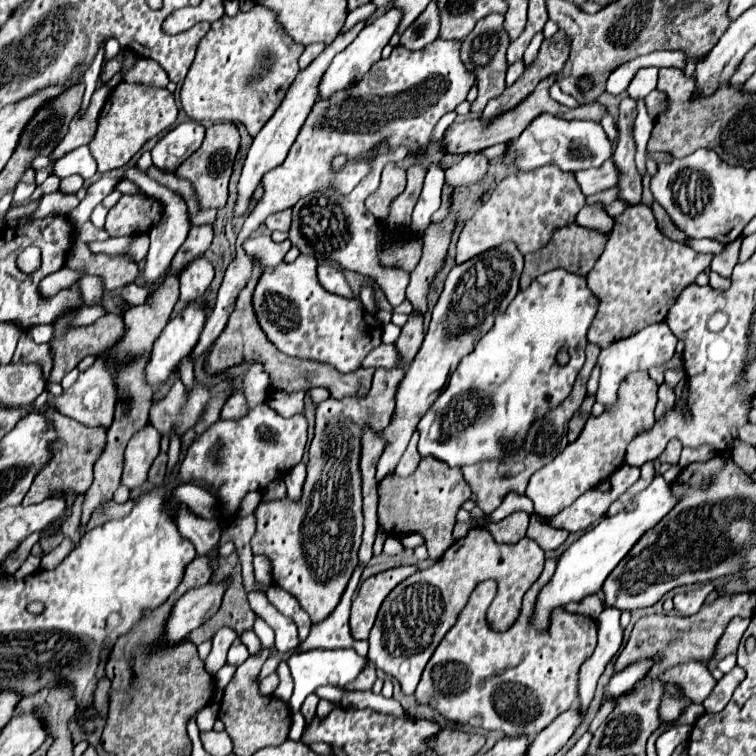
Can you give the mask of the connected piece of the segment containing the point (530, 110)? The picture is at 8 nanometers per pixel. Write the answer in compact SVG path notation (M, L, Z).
M557 74L545 78L535 92L531 92L531 96L527 96L527 100L523 100L523 104L519 104L519 108L513 108L511 112L507 112L507 116L499 116L499 120L493 120L491 124L481 124L477 118L475 120L467 120L463 124L453 124L447 128L445 132L445 148L449 152L477 152L481 148L493 146L493 144L501 144L507 140L513 140L515 136L519 136L519 132L523 132L523 128L539 114L539 112L549 112L549 86L553 84L553 80L557 80Z

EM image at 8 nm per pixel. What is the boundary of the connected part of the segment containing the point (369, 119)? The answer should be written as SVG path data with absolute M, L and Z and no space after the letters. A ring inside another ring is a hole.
M437 38L421 50L395 46L391 56L375 62L373 68L355 86L337 92L331 100L315 102L285 162L263 176L265 194L251 210L237 236L235 256L225 272L217 304L207 316L199 342L189 354L189 360L195 362L205 350L213 346L213 342L225 330L237 296L251 278L253 260L243 250L243 242L265 222L269 214L287 210L295 206L295 202L299 202L303 196L321 188L333 188L339 196L347 196L371 172L371 154L379 144L387 144L391 148L405 146L409 150L409 156L421 162L425 150L431 144L431 134L439 118L445 112L455 110L467 98L473 82L475 76L463 66L459 58L459 42ZM339 154L347 156L347 164L341 170L333 170L333 158Z

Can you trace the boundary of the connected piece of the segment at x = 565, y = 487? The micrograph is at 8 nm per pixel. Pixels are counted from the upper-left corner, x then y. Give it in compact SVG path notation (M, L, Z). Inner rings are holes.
M635 372L627 376L619 388L619 404L611 412L603 412L599 418L591 416L581 430L579 438L571 442L555 460L537 470L527 486L527 496L535 504L535 512L551 518L559 514L563 508L571 506L581 494L597 488L597 484L605 482L617 466L625 462L627 444L639 436L639 432L651 430L655 420L661 420L675 406L675 392L669 386L659 386L659 402L657 402L657 384L645 372ZM655 410L655 418L653 418Z

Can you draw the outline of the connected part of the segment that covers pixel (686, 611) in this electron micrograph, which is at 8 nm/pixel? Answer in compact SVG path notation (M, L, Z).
M709 582L705 586L699 586L699 588L687 588L687 590L681 590L673 596L673 602L675 602L675 612L677 614L683 614L683 616L691 616L695 612L699 612L703 600L707 598L709 592L715 590L715 584Z

